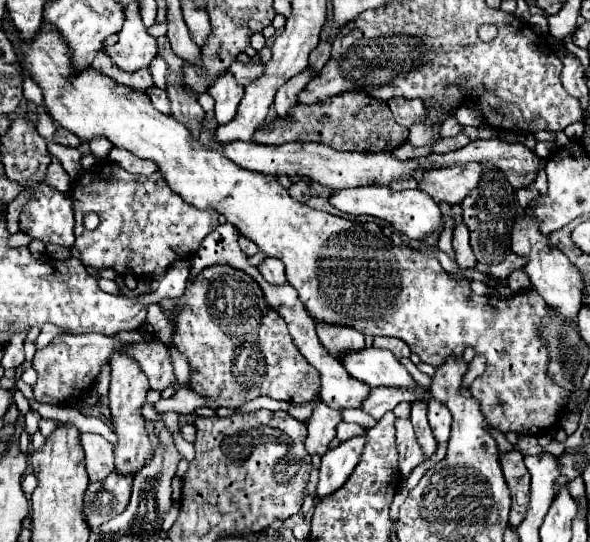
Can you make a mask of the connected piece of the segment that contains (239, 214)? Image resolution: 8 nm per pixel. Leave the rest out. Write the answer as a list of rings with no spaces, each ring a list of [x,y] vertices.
[[[46,24],[40,28],[38,36],[34,36],[32,44],[24,44],[20,36],[18,40],[22,54],[26,56],[26,68],[44,92],[46,110],[62,128],[86,142],[98,136],[108,138],[116,148],[124,148],[142,160],[152,160],[166,184],[182,196],[186,204],[198,210],[212,208],[218,214],[224,214],[226,220],[234,224],[242,236],[250,238],[266,256],[274,256],[284,262],[288,282],[294,286],[298,298],[316,324],[348,326],[362,334],[400,338],[414,354],[420,356],[422,362],[432,366],[438,366],[448,358],[460,358],[466,348],[474,348],[476,354],[486,358],[486,370],[472,382],[470,394],[480,402],[480,410],[490,426],[500,432],[530,436],[540,436],[552,426],[558,426],[570,392],[554,384],[548,374],[550,354],[538,332],[542,328],[542,320],[550,316],[550,308],[538,292],[528,290],[512,298],[478,296],[472,292],[470,280],[450,278],[436,256],[428,258],[422,250],[406,244],[396,246],[388,236],[384,236],[378,224],[346,220],[296,202],[274,176],[240,168],[220,150],[204,146],[200,138],[194,138],[188,126],[158,112],[146,94],[118,86],[114,80],[92,68],[78,74],[70,72],[68,48],[60,40],[58,32],[50,30]]]

